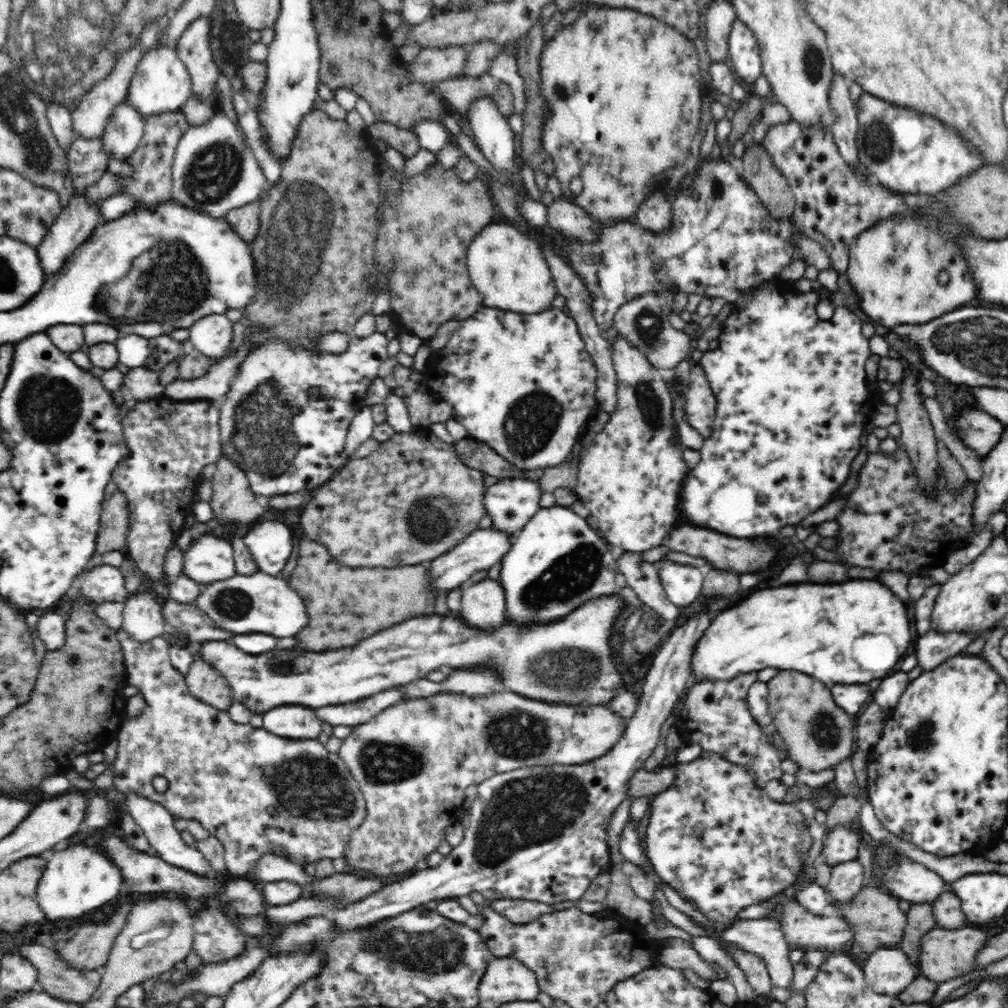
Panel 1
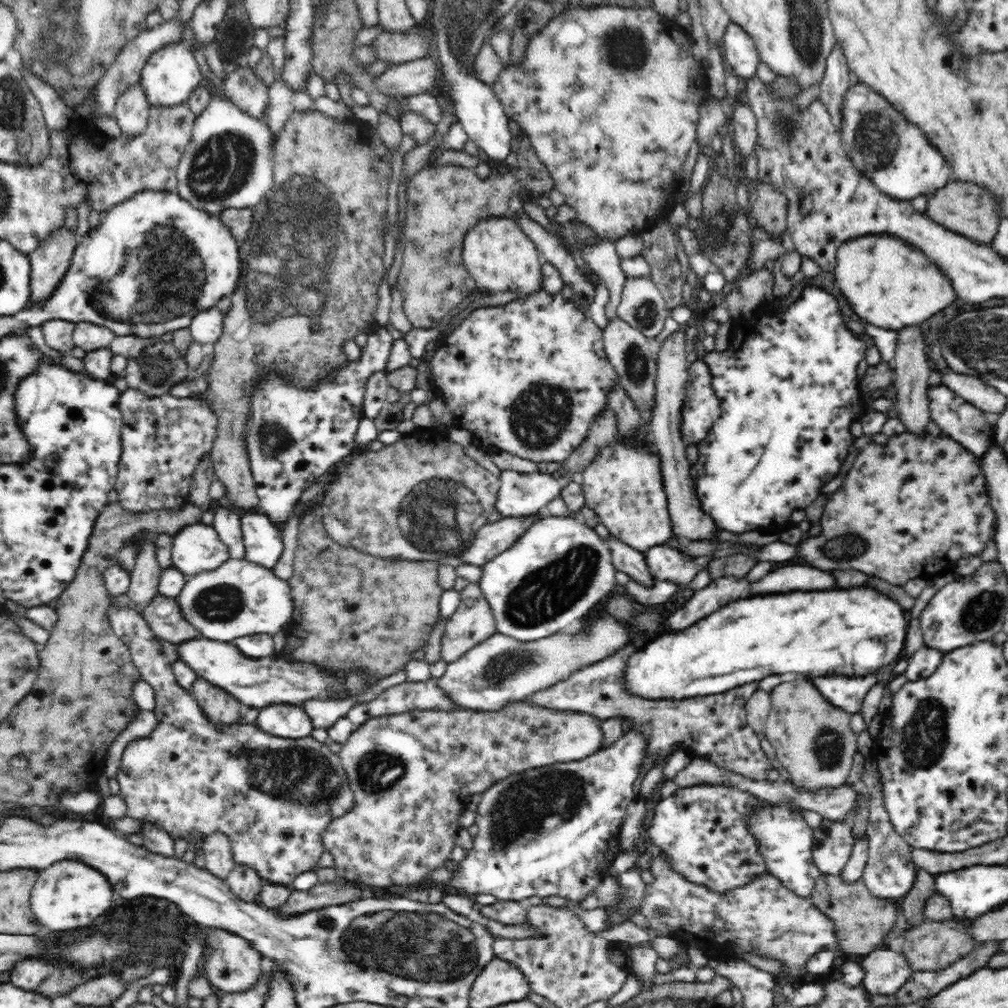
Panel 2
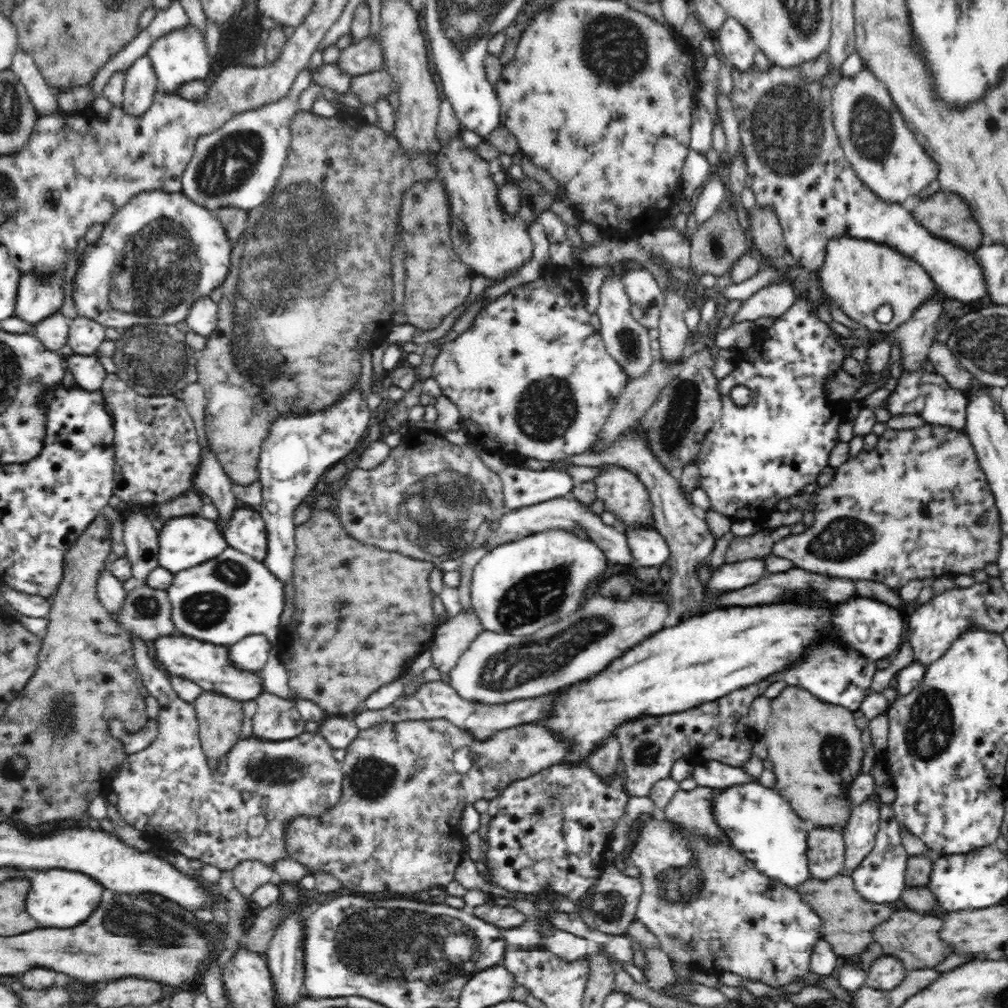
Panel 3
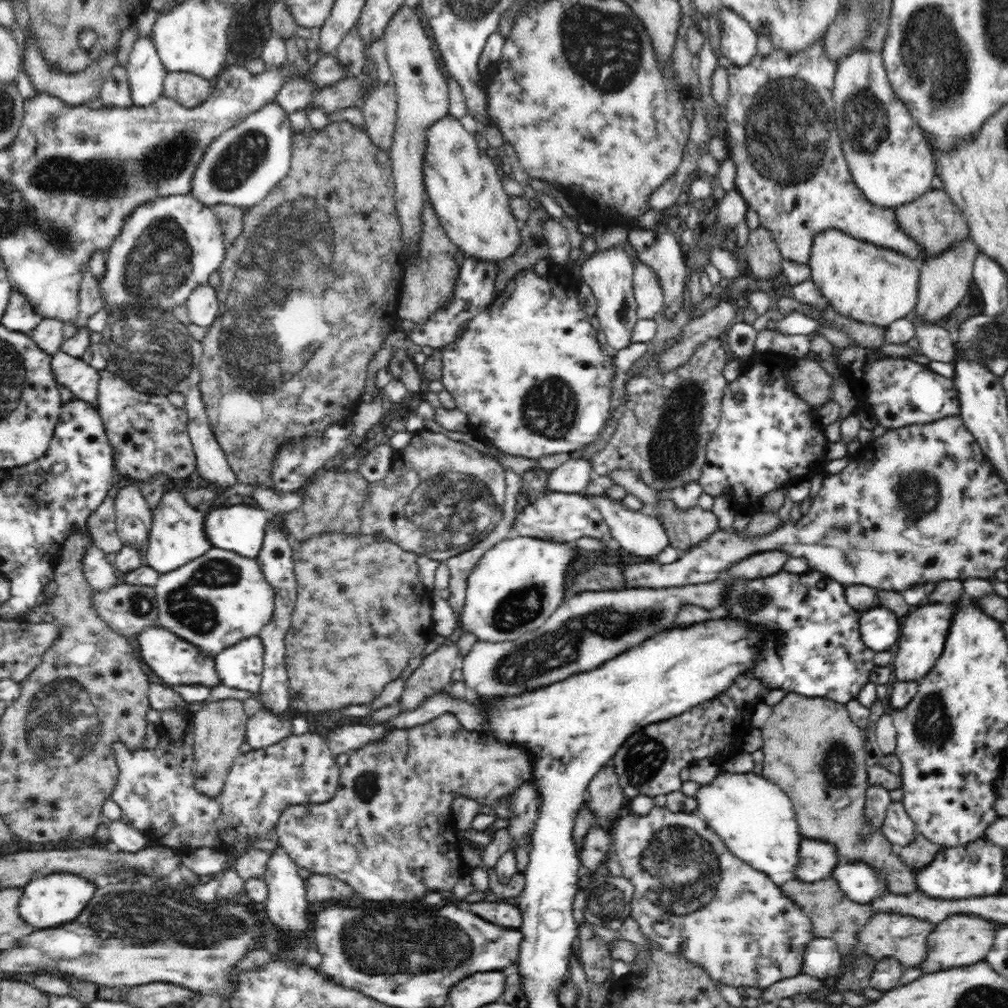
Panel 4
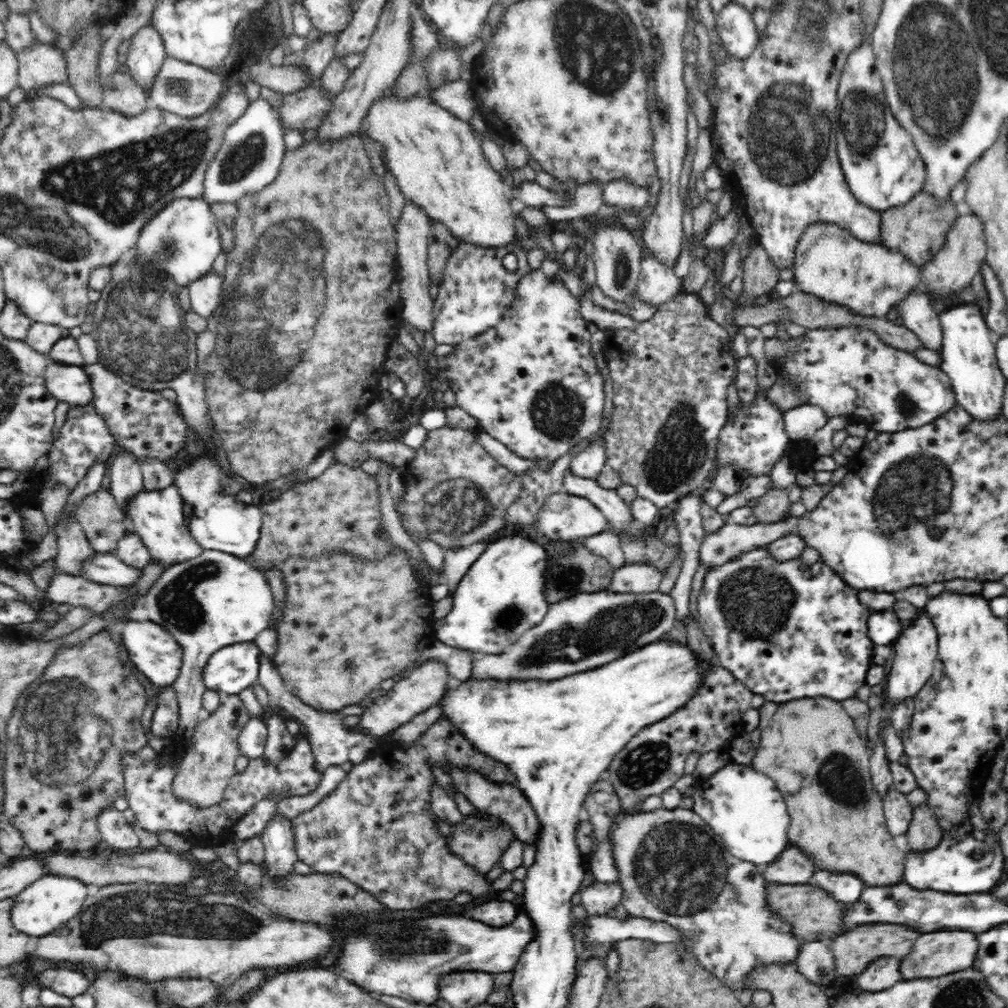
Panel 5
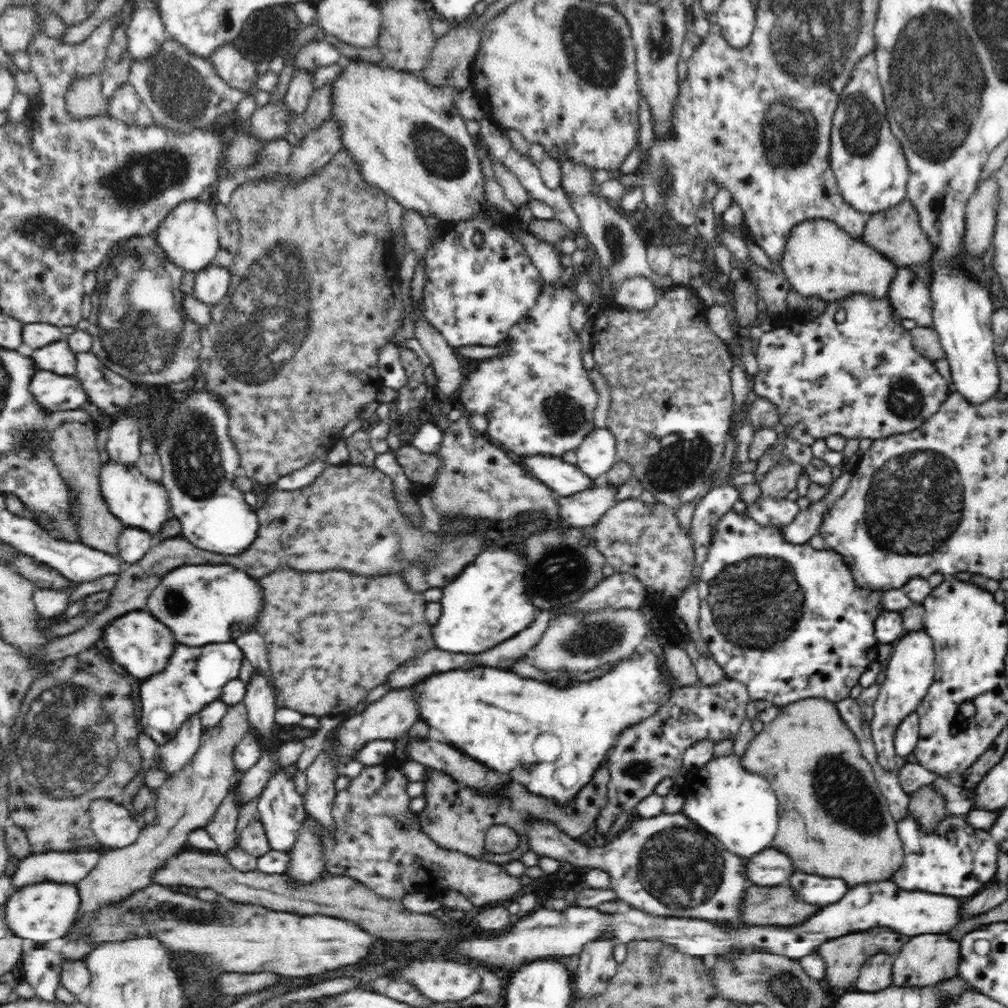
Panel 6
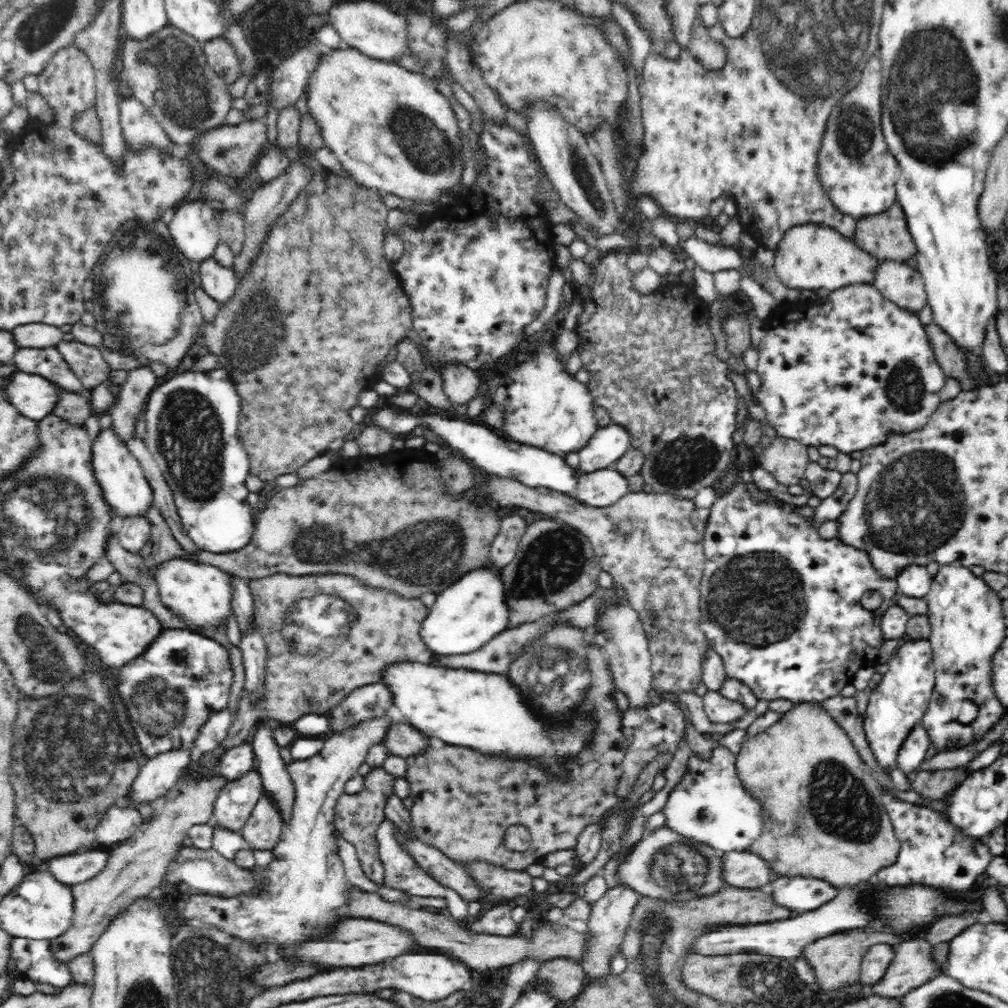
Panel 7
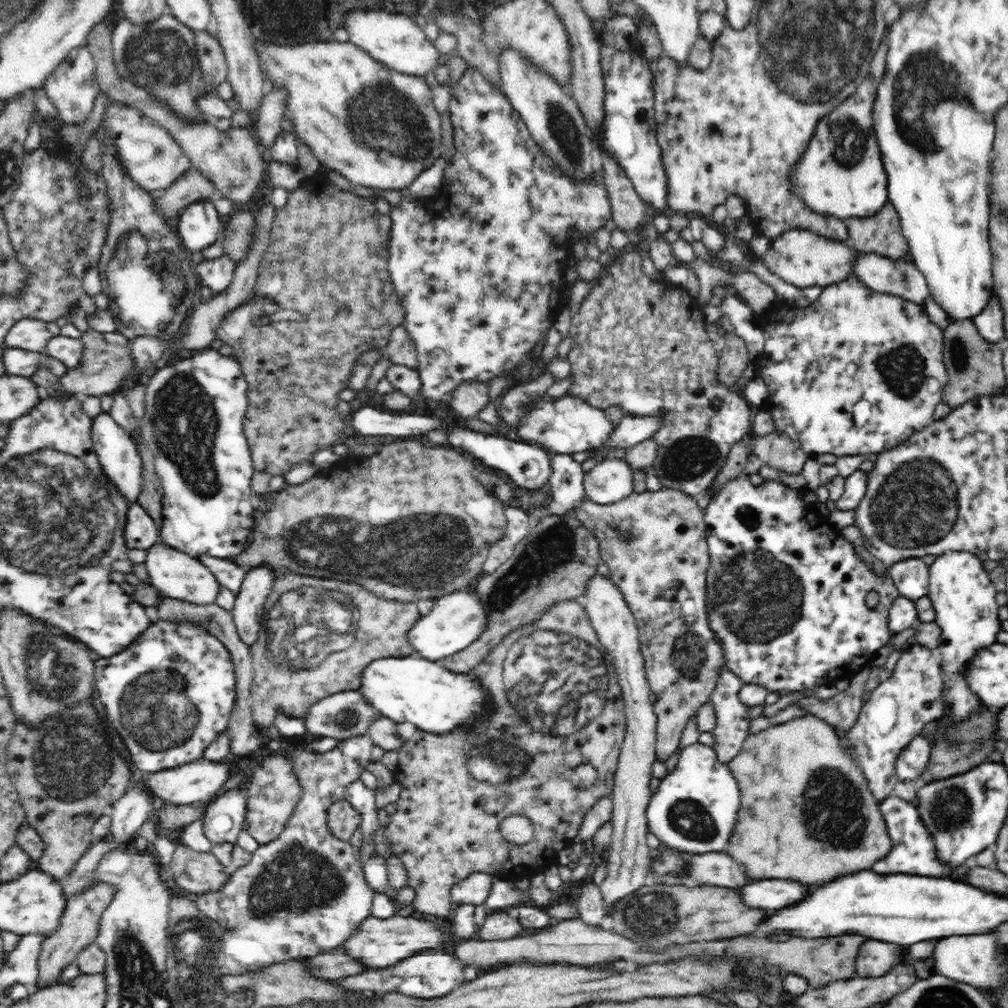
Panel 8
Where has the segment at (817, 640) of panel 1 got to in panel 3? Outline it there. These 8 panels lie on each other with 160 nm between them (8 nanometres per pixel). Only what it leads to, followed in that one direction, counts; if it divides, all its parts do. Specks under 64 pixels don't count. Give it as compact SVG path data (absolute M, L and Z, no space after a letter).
M850 598L842 604L832 604L832 610L812 610L812 606L776 606L776 604L762 604L762 606L754 606L754 608L738 608L738 606L730 606L730 608L724 608L724 610L716 610L716 612L701 613L695 617L689 619L683 619L678 626L673 628L664 628L653 634L650 638L640 642L640 645L634 646L632 650L628 650L623 656L620 656L617 660L614 660L604 670L600 671L600 674L596 674L590 682L582 682L582 684L574 684L570 686L568 692L564 692L558 700L556 700L556 710L552 712L552 716L546 720L546 726L554 732L554 734L560 734L560 738L570 738L574 740L576 748L574 752L569 754L565 760L565 764L579 764L582 761L586 761L592 752L606 738L608 734L612 734L614 730L617 730L619 725L626 723L627 721L639 720L643 717L663 717L664 714L674 714L674 712L682 712L682 710L688 710L698 706L698 704L704 704L713 700L718 700L732 691L738 690L754 684L754 682L760 682L762 678L768 678L770 674L776 674L776 672L782 672L784 666L792 666L792 662L796 662L796 658L800 658L800 650L804 650L804 646L808 646L808 642L812 642L812 638L816 638L816 634L820 634L820 630L836 630L836 634L840 634L840 638L844 638L844 642L848 642L848 646L852 646L852 651L860 650L860 655L864 654L864 658L868 658L869 662L882 661L884 659L891 659L902 644L902 636L904 626L905 613L892 608L888 608L886 604L878 604L878 602L870 602L868 598Z

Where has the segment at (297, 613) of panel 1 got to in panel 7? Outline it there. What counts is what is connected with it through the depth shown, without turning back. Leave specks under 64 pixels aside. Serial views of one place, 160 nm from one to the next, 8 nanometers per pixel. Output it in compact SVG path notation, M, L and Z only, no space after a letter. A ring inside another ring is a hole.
M168 559L161 563L155 571L155 579L158 586L160 601L165 608L171 612L187 626L186 630L194 634L208 632L208 630L220 630L222 626L227 626L228 620L234 616L234 583L231 578L234 577L228 572L224 572L217 564L193 563L188 559ZM178 748L149 758L139 768L130 788L133 798L131 806L136 809L140 802L152 802L164 796L181 778L183 770L192 764L196 755L193 748Z

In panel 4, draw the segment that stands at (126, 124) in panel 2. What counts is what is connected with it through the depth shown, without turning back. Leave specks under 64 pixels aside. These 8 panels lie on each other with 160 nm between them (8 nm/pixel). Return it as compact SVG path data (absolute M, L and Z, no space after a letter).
M140 37L124 65L134 107L146 107L163 95L166 69L156 47L146 37Z

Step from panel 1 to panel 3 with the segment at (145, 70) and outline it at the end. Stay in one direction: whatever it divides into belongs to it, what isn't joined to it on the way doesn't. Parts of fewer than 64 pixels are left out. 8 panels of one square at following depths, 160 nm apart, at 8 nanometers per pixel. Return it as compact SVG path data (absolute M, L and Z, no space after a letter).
M191 25L190 28L178 29L155 40L148 48L146 57L150 59L152 69L156 73L157 92L176 95L184 83L206 81L206 76L209 76L210 62L208 62L204 38L202 33L196 32Z

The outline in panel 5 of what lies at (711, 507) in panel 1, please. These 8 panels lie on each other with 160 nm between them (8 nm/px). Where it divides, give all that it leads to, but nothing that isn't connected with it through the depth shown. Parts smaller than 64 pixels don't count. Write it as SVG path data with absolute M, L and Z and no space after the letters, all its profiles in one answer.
M761 383L759 390L754 394L754 400L748 404L741 404L741 398L728 414L727 424L723 426L719 434L718 448L716 449L715 469L720 467L732 467L740 471L746 471L750 476L768 475L776 463L787 456L797 470L812 469L813 462L819 454L813 450L808 442L794 442L786 434L784 413L769 398L767 398L769 383Z

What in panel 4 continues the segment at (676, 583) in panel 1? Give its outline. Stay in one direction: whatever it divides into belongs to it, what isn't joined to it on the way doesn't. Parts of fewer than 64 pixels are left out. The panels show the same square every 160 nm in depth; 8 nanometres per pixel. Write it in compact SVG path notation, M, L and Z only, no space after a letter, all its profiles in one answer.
M604 495L593 498L598 502L598 509L618 547L647 560L656 559L668 546L668 535L656 516L630 510L620 505L620 501L610 500Z

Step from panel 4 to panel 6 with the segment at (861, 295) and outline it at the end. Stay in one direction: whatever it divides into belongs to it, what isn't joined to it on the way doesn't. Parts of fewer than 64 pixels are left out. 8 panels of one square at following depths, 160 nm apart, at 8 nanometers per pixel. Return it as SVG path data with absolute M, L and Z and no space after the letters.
M826 219L806 220L792 228L781 258L781 267L793 290L827 303L847 299L851 295L886 298L893 276L899 269L872 246L851 238L835 222Z

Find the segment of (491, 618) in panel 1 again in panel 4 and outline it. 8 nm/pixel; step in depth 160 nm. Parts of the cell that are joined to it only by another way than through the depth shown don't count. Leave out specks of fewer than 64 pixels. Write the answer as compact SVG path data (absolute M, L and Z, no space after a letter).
M446 637L444 644L419 664L412 666L400 699L401 710L414 710L420 700L448 686L452 672L460 666L460 648L457 642L458 640L452 641Z

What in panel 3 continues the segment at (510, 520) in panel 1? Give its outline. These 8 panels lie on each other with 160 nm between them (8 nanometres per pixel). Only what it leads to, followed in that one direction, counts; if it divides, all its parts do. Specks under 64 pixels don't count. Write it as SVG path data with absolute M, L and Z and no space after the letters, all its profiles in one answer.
M480 448L479 455L484 461L484 464L499 475L502 481L504 507L506 506L512 511L540 504L541 502L546 502L558 497L568 497L574 486L572 478L565 471L562 471L562 469L544 468L534 470L525 466L510 465L504 463L498 454L490 452L486 448Z

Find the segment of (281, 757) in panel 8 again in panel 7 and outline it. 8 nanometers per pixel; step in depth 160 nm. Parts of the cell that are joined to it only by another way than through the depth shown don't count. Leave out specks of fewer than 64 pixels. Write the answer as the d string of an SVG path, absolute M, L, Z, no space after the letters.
M261 796L252 809L248 820L239 829L244 837L248 848L252 850L271 851L280 840L280 833L283 832L283 817L269 796Z

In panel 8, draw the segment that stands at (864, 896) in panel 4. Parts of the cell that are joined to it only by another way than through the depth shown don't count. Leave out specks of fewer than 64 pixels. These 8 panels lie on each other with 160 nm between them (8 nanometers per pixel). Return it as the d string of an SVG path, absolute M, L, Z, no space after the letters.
M760 880L740 888L744 904L764 910L780 910L788 902L800 902L804 898L804 886L800 882L780 882L780 880Z

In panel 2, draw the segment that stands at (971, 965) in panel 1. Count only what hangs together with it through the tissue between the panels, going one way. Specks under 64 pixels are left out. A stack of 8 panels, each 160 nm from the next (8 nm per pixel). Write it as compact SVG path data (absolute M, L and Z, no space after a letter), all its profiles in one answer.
M924 920L919 924L908 927L904 931L906 942L904 942L904 954L910 962L913 971L944 970L948 964L954 964L956 960L964 958L968 952L974 950L972 936L964 925L955 921L932 921Z

